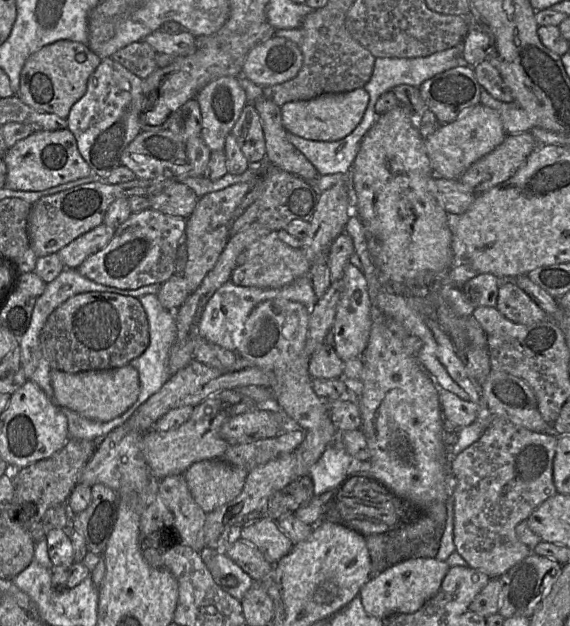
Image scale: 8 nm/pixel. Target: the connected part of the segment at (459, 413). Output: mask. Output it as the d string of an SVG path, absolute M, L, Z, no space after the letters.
M438 386L439 399L444 420L450 421L457 427L467 427L478 416L478 406L469 400L463 400L456 394Z

